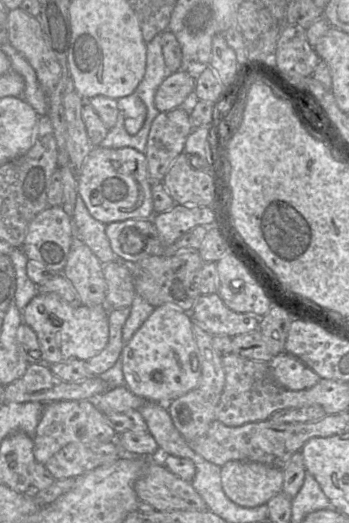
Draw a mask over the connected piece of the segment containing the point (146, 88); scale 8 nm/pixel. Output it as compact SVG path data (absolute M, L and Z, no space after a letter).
M156 35L147 43L146 69L144 77L132 94L117 100L119 110L117 121L98 147L111 149L129 147L134 148L138 152L145 153L148 133L152 121L160 113L154 104L156 91L161 83L170 76L171 73L173 73L165 63L162 48L162 38L159 35Z

